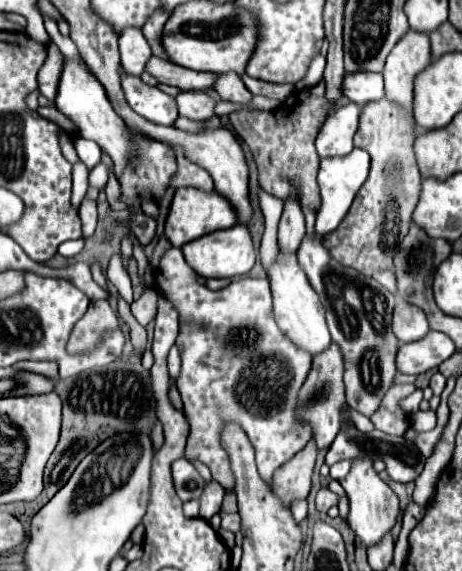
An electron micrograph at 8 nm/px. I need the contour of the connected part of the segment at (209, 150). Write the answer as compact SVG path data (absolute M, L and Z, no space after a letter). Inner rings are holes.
M112 102L112 108L125 121L125 123L156 140L166 140L170 144L180 144L186 152L186 156L196 162L198 166L202 166L214 180L216 192L224 198L228 198L228 202L232 202L232 208L236 210L238 216L238 224L248 226L248 222L252 220L252 206L250 206L250 192L248 192L248 164L246 164L246 156L242 146L238 144L238 140L234 138L234 134L226 128L216 128L216 130L208 130L208 132L200 132L200 134L190 134L190 132L182 132L173 127L162 128L162 125L154 124L145 118L136 114L130 106L126 104L118 104Z

